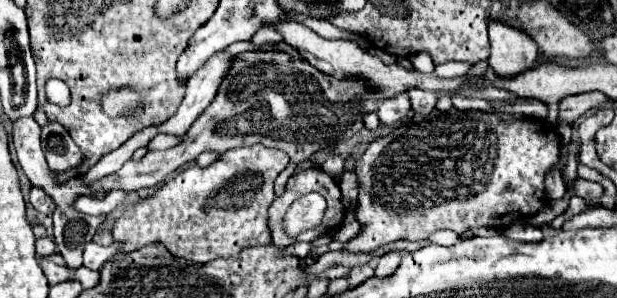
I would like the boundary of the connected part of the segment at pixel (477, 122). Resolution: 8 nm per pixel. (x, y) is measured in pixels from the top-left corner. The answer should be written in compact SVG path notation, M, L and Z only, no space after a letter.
M451 109L447 113L439 113L433 111L431 115L413 115L409 119L409 123L399 125L393 133L389 133L387 137L375 139L367 151L361 155L361 159L357 161L357 179L359 179L359 201L355 207L355 217L361 225L361 231L345 243L347 253L373 253L389 243L407 239L407 241L425 241L429 239L435 231L441 229L451 229L455 233L465 233L467 229L475 229L475 227L507 227L511 223L517 221L525 221L531 215L537 215L539 209L543 209L547 205L547 193L545 193L545 177L547 173L559 163L559 135L555 131L553 125L549 125L547 121L539 121L539 119L529 119L529 117L519 117L511 123L503 123L499 121L495 115L489 113L481 113L481 111L457 111Z

